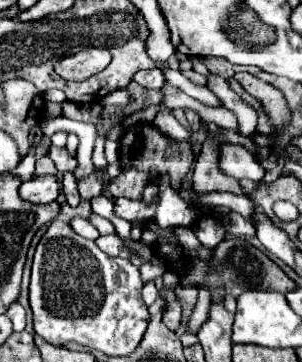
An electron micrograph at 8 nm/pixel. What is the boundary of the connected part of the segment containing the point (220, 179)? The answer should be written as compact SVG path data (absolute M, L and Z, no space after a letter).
M205 140L203 150L195 162L195 176L193 176L193 188L197 192L213 192L213 190L227 190L227 192L235 192L241 196L247 196L247 192L239 186L237 180L225 176L219 166L217 166L217 152L215 146L217 140Z

